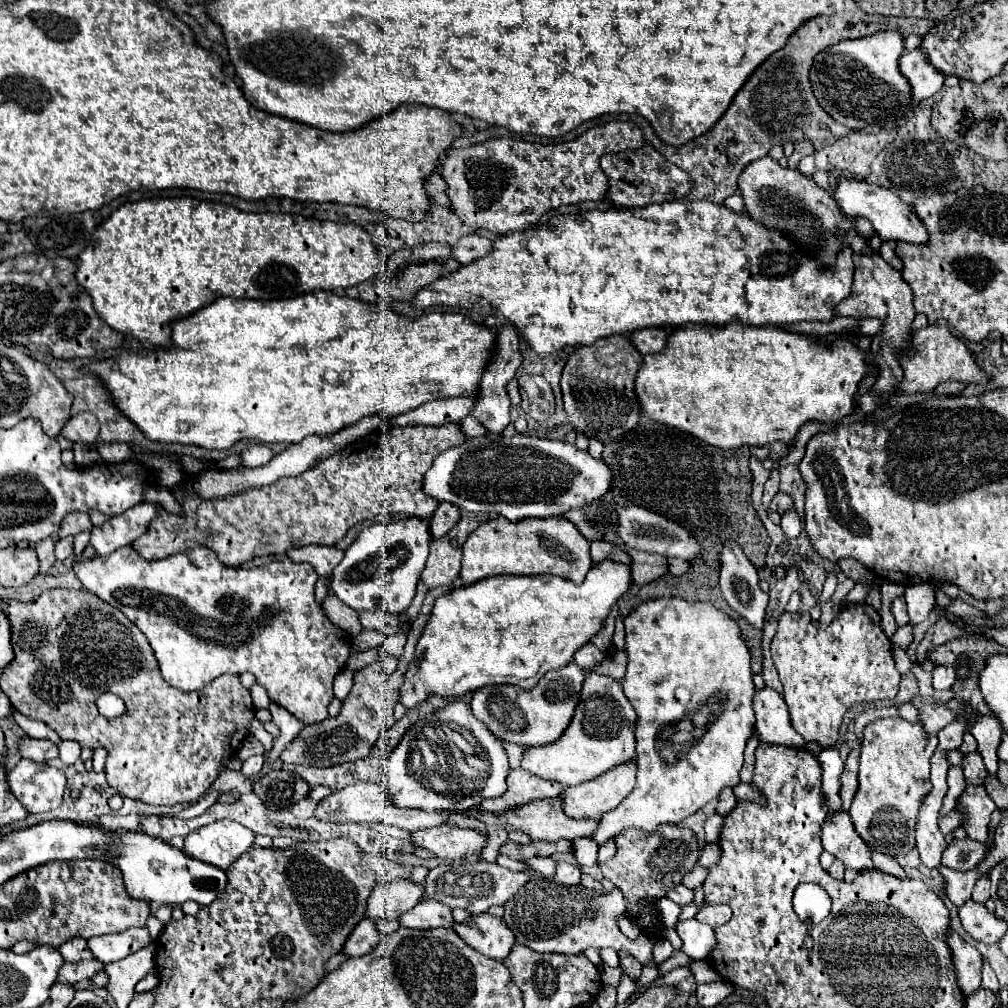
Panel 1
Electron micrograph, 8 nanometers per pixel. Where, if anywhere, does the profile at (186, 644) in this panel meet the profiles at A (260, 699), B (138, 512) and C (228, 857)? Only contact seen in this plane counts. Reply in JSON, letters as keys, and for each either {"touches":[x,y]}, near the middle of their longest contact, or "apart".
{"A":{"touches":[265,690]},"B":{"touches":[114,551]},"C":"apart"}

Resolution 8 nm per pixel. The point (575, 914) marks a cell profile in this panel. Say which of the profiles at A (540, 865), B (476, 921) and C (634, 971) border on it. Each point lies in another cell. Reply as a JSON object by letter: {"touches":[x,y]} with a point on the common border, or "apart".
{"A":{"touches":[542,876]},"B":{"touches":[510,929]},"C":{"touches":[625,951]}}

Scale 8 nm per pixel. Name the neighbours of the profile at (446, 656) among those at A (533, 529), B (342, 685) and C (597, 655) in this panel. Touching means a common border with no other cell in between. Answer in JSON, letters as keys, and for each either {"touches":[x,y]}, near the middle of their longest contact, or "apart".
{"A":{"touches":[529,575]},"B":"apart","C":{"touches":[577,649]}}

